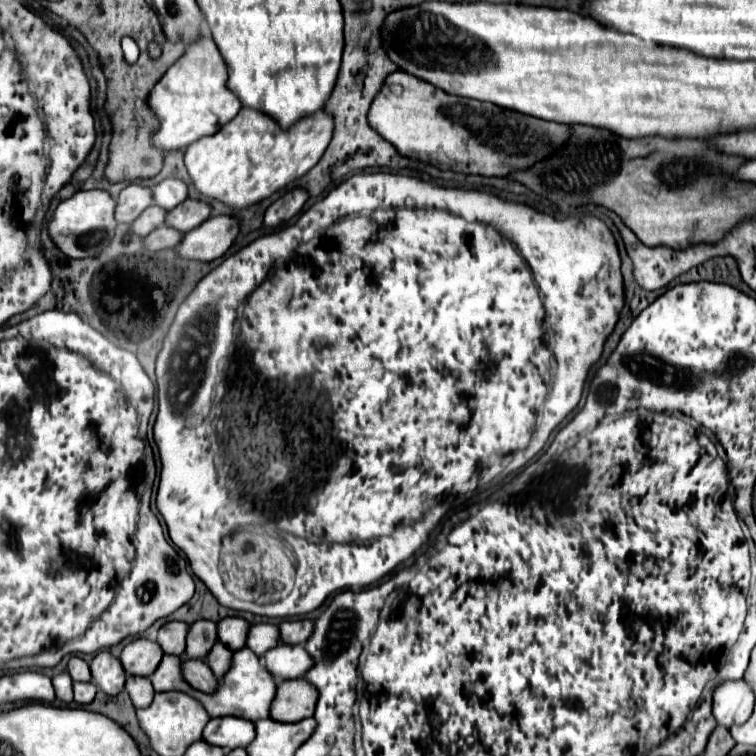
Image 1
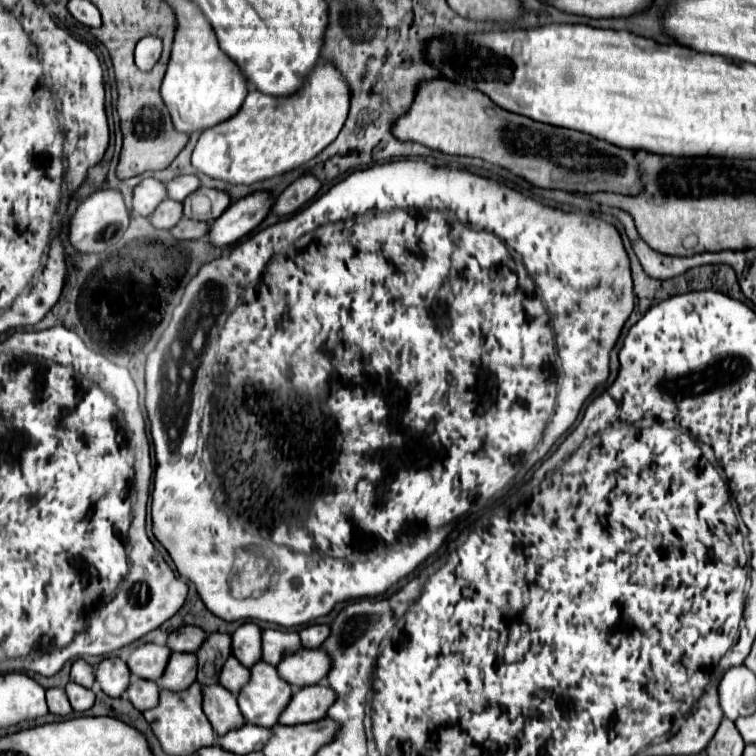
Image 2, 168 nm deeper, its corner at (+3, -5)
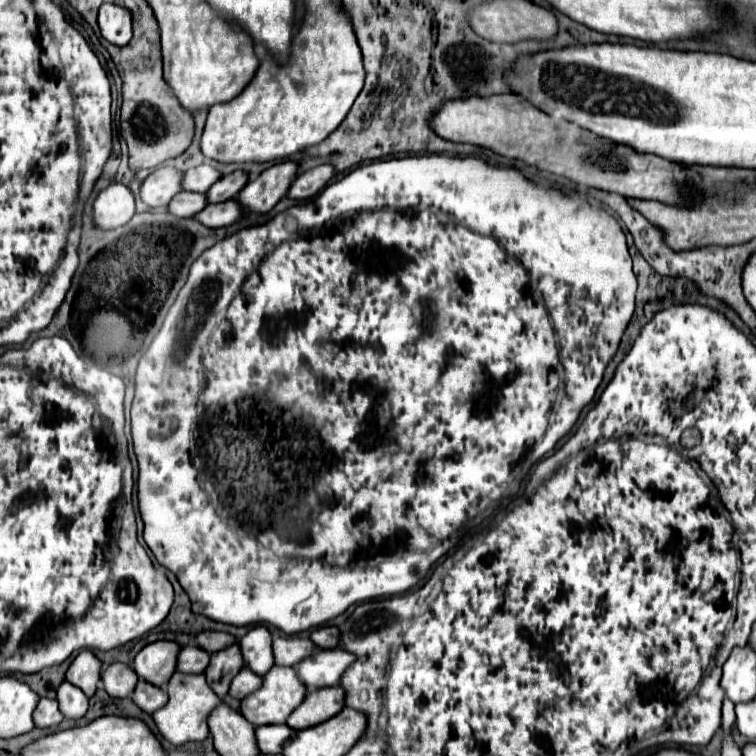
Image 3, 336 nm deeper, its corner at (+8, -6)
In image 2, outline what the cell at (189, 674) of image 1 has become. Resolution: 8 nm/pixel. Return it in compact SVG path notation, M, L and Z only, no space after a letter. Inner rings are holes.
M204 685L204 713L218 737L228 733L228 729L238 729L244 725L244 717L240 717L240 709L236 705L236 695L232 695L222 685Z

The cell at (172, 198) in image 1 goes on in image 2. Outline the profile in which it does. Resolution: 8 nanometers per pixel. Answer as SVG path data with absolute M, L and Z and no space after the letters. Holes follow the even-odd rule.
M182 175L176 177L168 183L168 197L174 201L184 201L190 193L194 193L198 187L202 185L202 181L196 175Z

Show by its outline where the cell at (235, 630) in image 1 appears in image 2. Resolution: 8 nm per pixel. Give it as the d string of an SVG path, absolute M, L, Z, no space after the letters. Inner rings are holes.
M254 623L242 625L234 635L232 635L232 655L246 665L248 669L260 661L260 633L262 629Z

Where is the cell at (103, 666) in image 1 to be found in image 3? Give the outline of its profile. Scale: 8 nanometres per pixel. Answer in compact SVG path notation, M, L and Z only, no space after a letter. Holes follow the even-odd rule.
M109 664L103 672L101 672L101 680L105 686L105 692L113 698L125 698L131 694L131 690L137 684L137 676L133 672L131 666L127 664Z

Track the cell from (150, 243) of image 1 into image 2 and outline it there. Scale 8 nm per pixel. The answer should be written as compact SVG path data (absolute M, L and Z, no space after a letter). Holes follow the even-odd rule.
M180 219L180 223L172 229L172 235L176 239L202 239L208 235L210 223L204 221L192 221L192 219Z

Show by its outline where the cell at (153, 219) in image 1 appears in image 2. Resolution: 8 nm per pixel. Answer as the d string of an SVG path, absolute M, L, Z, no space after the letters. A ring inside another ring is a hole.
M166 199L152 213L152 225L158 229L172 229L182 219L182 203Z

